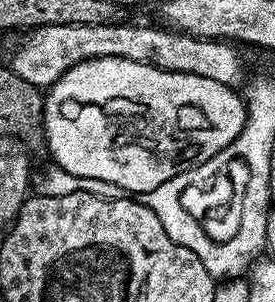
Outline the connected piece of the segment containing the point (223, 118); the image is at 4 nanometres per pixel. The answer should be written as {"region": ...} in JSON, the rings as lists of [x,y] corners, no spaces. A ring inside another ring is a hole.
{"region":[[[93,58],[68,68],[68,72],[64,72],[64,76],[60,76],[60,80],[56,80],[45,95],[41,124],[41,129],[46,130],[46,146],[50,149],[52,156],[50,158],[54,164],[65,172],[71,173],[72,176],[92,177],[118,184],[122,188],[126,188],[131,196],[150,193],[153,189],[159,188],[165,181],[172,180],[177,174],[204,165],[208,159],[217,156],[222,149],[228,148],[228,144],[232,144],[236,140],[236,136],[240,136],[244,127],[246,127],[246,103],[243,95],[235,87],[216,84],[216,80],[204,80],[204,76],[168,72],[155,66],[123,58]]]}

